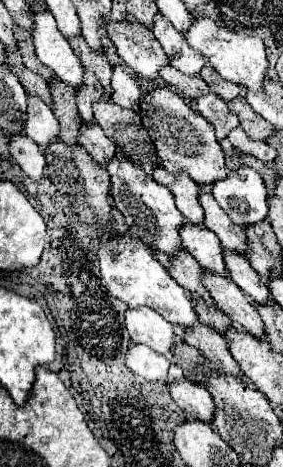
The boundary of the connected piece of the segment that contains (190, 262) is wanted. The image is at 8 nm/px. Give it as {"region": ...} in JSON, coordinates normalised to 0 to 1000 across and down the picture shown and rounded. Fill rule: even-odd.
{"region":[[[636,535],[629,544],[601,548],[601,587],[643,617],[700,630],[728,651],[749,651],[735,621],[707,604],[714,570],[686,557],[678,544],[664,544],[664,535]]]}

